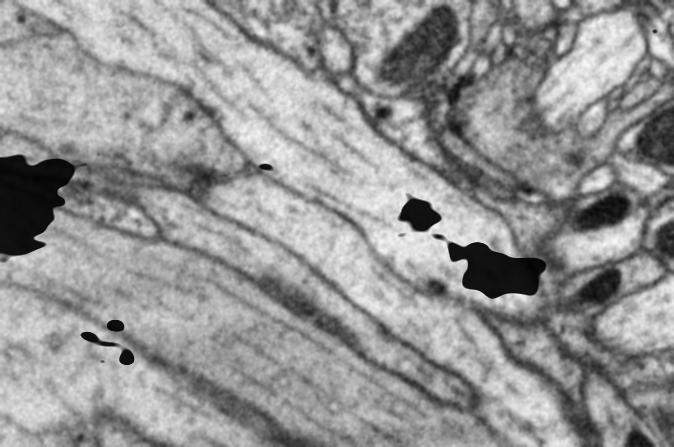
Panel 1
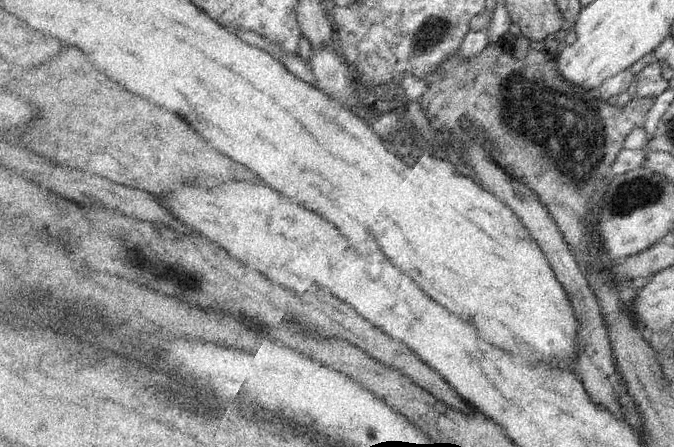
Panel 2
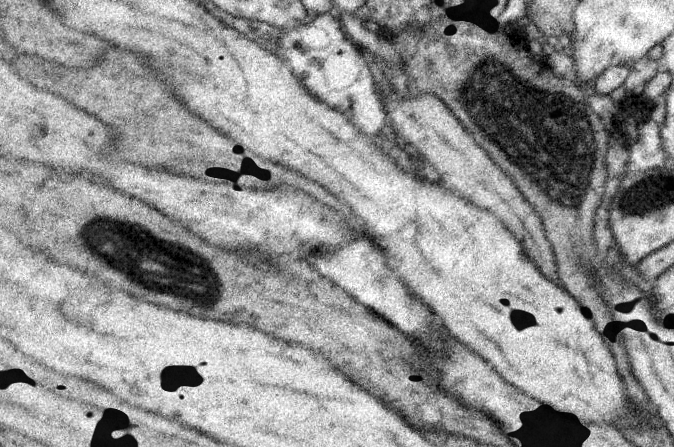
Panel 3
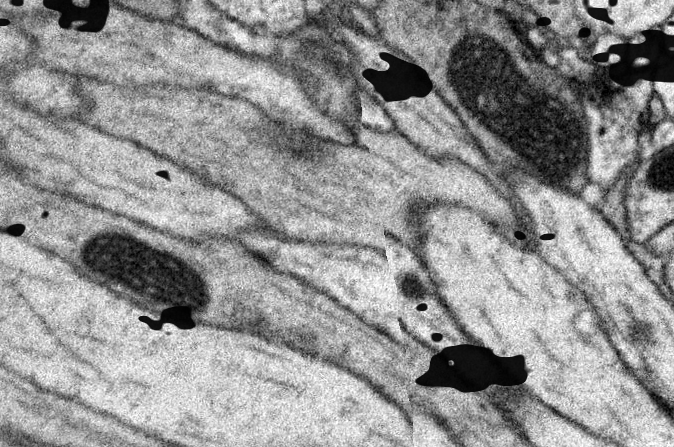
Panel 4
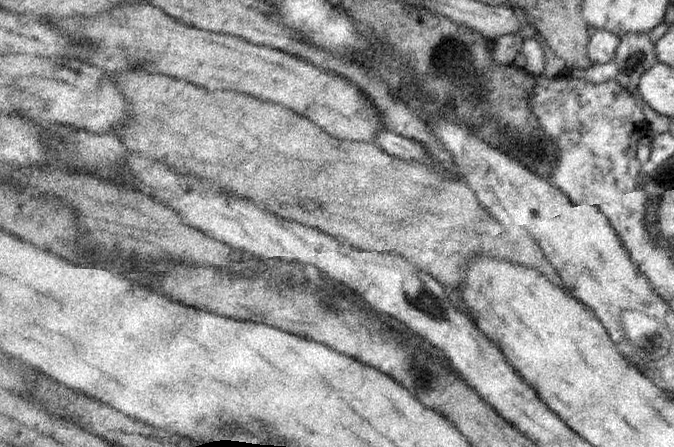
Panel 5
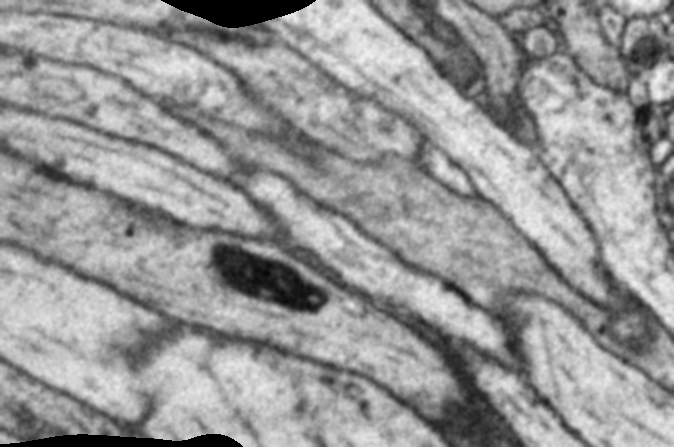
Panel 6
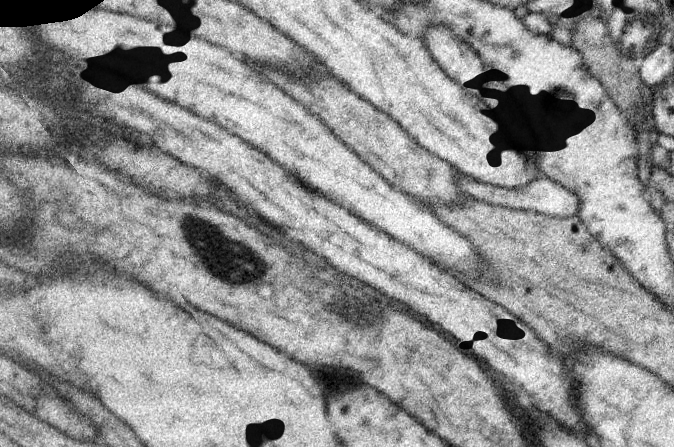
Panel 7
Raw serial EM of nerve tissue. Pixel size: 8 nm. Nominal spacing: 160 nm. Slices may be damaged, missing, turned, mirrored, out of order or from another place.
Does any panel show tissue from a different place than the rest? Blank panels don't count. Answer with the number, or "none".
none

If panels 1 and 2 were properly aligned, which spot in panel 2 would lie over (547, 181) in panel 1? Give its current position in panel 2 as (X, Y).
(554, 173)

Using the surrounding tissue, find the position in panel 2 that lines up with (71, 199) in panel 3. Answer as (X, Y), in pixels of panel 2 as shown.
(64, 207)

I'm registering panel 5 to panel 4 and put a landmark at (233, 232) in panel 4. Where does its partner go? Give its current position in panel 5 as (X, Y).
(221, 221)

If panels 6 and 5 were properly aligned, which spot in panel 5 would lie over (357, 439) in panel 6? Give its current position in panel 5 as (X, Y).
(367, 438)

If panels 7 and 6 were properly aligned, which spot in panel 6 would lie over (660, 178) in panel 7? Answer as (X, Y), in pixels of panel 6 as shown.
(665, 186)

